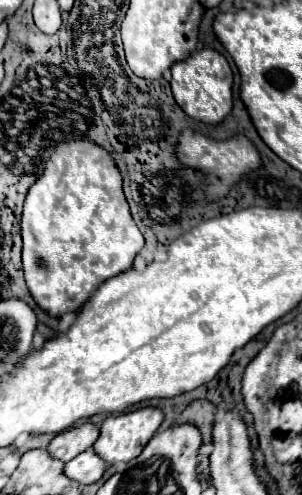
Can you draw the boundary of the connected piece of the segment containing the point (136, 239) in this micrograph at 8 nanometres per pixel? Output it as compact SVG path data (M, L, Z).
M88 141L56 147L42 177L30 187L22 215L22 265L36 305L50 317L82 311L92 293L110 277L128 271L144 247L122 193L114 159Z

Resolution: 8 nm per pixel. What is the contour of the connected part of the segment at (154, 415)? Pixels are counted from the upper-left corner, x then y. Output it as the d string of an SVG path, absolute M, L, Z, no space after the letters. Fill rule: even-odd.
M142 407L140 411L108 415L102 423L100 437L94 443L94 451L110 465L132 461L142 453L162 421L164 413L158 407Z

